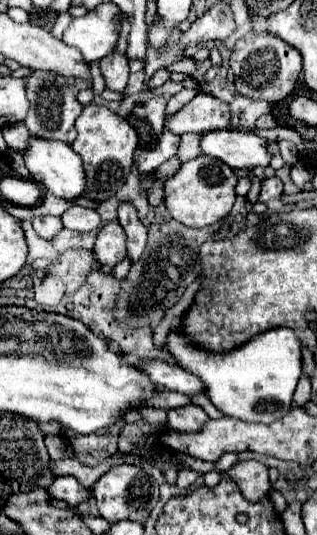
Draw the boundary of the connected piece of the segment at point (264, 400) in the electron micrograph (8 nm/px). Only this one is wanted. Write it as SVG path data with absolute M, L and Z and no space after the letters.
M183 314L171 324L167 350L179 366L195 374L203 386L207 386L205 394L219 412L243 422L261 424L271 424L289 412L301 376L301 342L291 328L267 330L239 346L239 350L231 350L231 354L203 354L203 350L195 350L195 346L183 342L179 326L183 326Z

